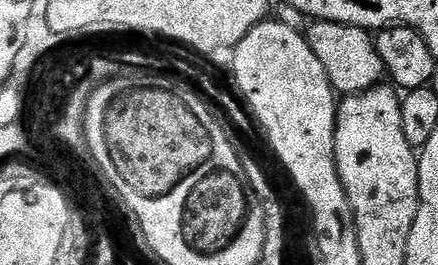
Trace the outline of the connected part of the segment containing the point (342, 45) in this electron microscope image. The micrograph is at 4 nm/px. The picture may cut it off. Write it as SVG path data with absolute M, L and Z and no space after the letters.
M322 19L312 20L308 25L309 28L304 28L304 37L311 45L311 53L319 57L319 65L323 65L323 73L327 73L329 84L338 96L362 95L386 78L385 66L377 52L374 36L366 28Z

